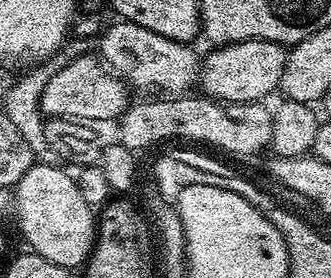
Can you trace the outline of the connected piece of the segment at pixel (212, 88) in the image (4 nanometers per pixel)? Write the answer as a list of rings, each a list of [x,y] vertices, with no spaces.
[[[250,38],[228,46],[212,49],[208,58],[201,62],[198,85],[208,98],[221,102],[257,102],[266,99],[266,94],[279,90],[279,81],[285,72],[288,47],[280,42]]]

